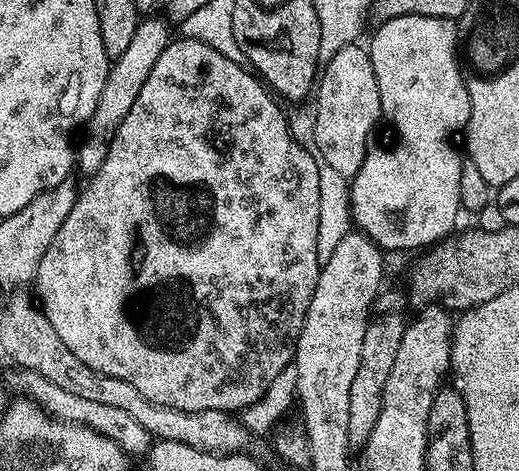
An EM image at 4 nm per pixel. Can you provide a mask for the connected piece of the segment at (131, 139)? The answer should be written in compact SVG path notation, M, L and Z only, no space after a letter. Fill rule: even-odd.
M171 39L170 45L164 50L164 54L160 54L160 58L156 58L156 66L152 66L152 74L148 74L139 96L136 97L136 103L132 105L132 110L128 110L124 122L120 122L120 130L116 130L116 134L112 138L108 158L104 158L100 170L96 170L87 179L90 181L87 182L86 189L83 187L77 193L75 205L69 211L68 218L64 219L64 224L60 226L60 230L56 231L56 236L52 239L48 250L45 250L44 256L40 258L39 268L36 270L32 281L32 288L38 291L36 300L42 312L47 316L49 322L52 322L53 329L56 330L64 345L72 350L72 354L76 354L76 358L80 358L80 362L92 366L92 370L100 370L100 374L108 374L112 378L124 378L124 382L136 386L136 390L140 390L140 394L144 394L144 398L148 398L160 406L172 406L176 410L188 410L189 412L195 412L196 410L224 410L231 414L241 413L242 409L252 406L252 402L256 402L256 398L260 398L260 394L264 394L264 390L268 390L268 386L272 386L276 374L280 374L280 370L284 370L284 366L292 363L294 353L297 350L301 328L304 326L305 315L308 314L308 306L312 300L313 291L316 290L316 282L320 271L316 254L320 191L316 162L308 150L295 142L290 133L287 113L282 113L281 106L283 107L253 71L247 70L239 61L224 58L224 54L212 50L212 46L208 46L199 40Z

